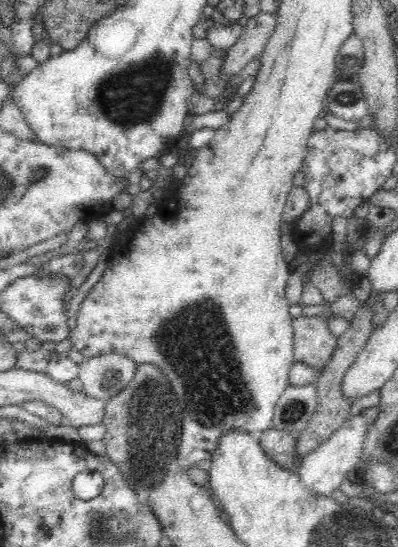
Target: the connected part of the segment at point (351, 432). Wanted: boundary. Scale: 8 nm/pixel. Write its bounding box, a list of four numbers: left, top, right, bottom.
[297,413,370,496]

